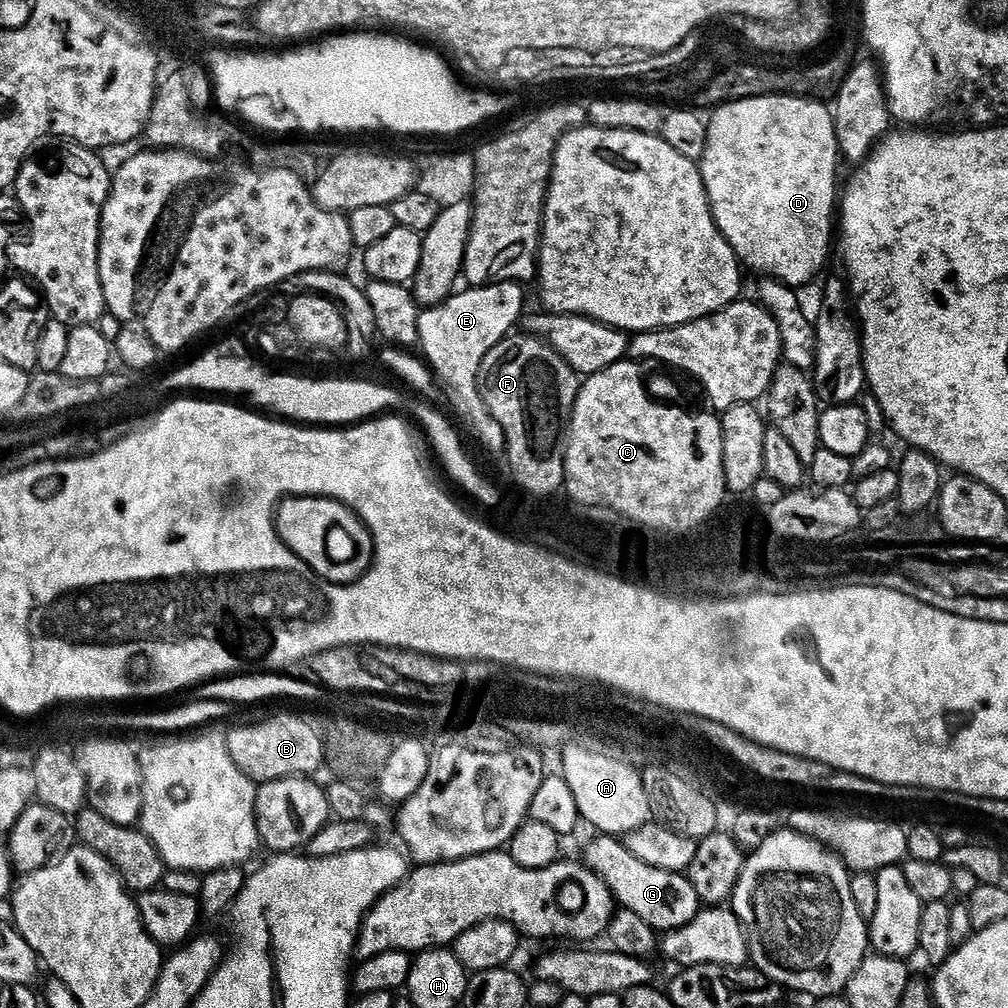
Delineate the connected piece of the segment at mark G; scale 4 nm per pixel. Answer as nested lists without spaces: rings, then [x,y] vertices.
[[[596,834],[593,837],[593,840],[584,848],[583,863],[611,890],[613,901],[620,908],[634,910],[634,914],[638,914],[638,918],[642,918],[642,922],[646,922],[660,934],[673,932],[675,928],[681,928],[701,912],[702,905],[698,898],[698,890],[694,890],[694,886],[684,872],[671,872],[670,870],[647,865],[646,862],[642,862],[641,859],[635,857],[624,843],[614,835]]]

